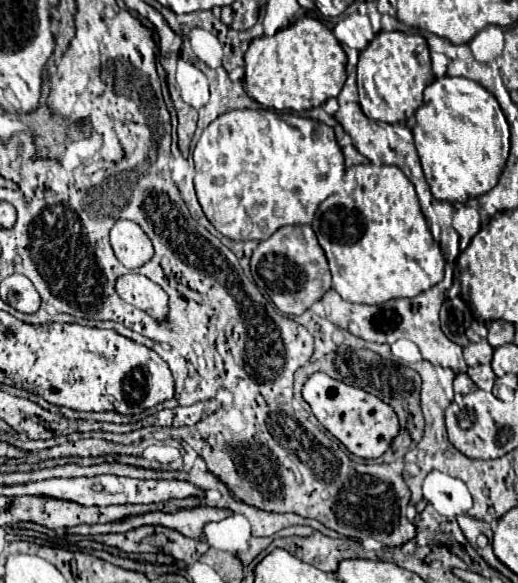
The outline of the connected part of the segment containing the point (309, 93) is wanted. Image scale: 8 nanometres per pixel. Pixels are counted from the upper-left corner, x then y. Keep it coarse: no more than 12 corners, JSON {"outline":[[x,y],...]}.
{"outline":[[302,17],[254,39],[246,91],[266,109],[338,97],[346,53]]}

